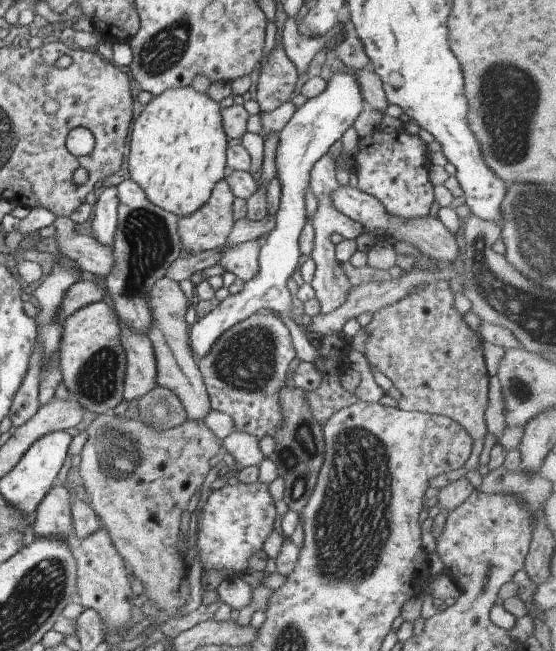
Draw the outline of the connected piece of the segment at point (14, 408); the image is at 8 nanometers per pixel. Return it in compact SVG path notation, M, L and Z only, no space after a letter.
M36 342L22 384L12 397L11 407L8 413L12 426L22 426L41 407L37 401L41 364L42 351Z

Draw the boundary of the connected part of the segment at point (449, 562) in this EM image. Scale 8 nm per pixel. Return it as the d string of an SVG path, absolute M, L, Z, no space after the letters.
M474 489L460 506L449 512L433 552L444 564L443 573L453 582L457 578L455 584L463 587L465 598L485 594L485 602L493 605L498 588L524 568L533 532L533 514L529 514L525 502L517 502L517 494L502 491L484 494Z

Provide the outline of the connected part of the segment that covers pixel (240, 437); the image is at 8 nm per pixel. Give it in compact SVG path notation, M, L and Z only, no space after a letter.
M235 431L230 436L221 440L222 450L228 452L233 457L237 465L237 471L248 466L257 467L264 459L258 448L258 441L259 439L251 434Z

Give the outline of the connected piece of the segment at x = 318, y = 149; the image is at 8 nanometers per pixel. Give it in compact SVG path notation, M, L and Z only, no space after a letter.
M346 70L337 72L327 81L325 90L295 110L291 119L279 133L279 143L275 152L275 177L279 181L279 209L274 215L274 228L260 242L258 251L258 272L255 277L245 281L243 288L227 296L206 316L188 328L188 346L195 361L207 355L208 349L221 334L237 322L256 313L275 312L284 326L289 330L291 343L296 358L309 363L317 363L322 355L311 346L304 334L304 327L292 321L292 298L288 291L287 281L299 264L298 238L309 221L306 217L305 191L308 188L309 172L328 148L342 136L343 132L353 125L356 117L365 108L360 91L354 80L354 72Z

